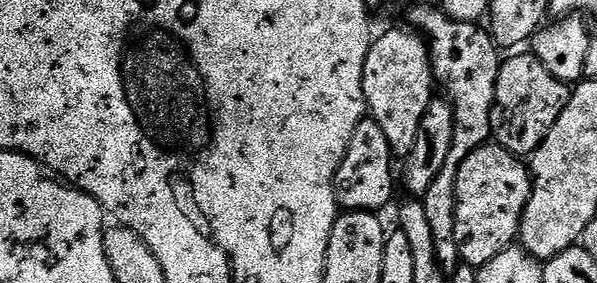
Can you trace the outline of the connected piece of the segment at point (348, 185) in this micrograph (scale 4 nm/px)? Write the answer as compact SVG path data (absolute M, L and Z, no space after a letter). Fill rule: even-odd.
M369 116L363 117L350 131L346 139L346 150L334 173L334 198L343 211L378 212L381 206L389 204L394 186L390 158L392 151L384 132L380 132L380 124L376 124Z

